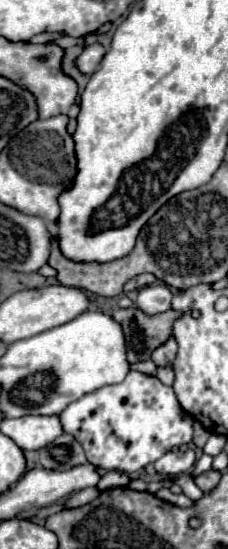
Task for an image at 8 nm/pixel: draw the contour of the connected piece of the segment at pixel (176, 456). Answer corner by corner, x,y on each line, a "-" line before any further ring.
189,448
185,452
171,450
163,454
159,460
155,460
153,466
161,476
179,476
179,474
191,472
193,464
195,464
195,452

